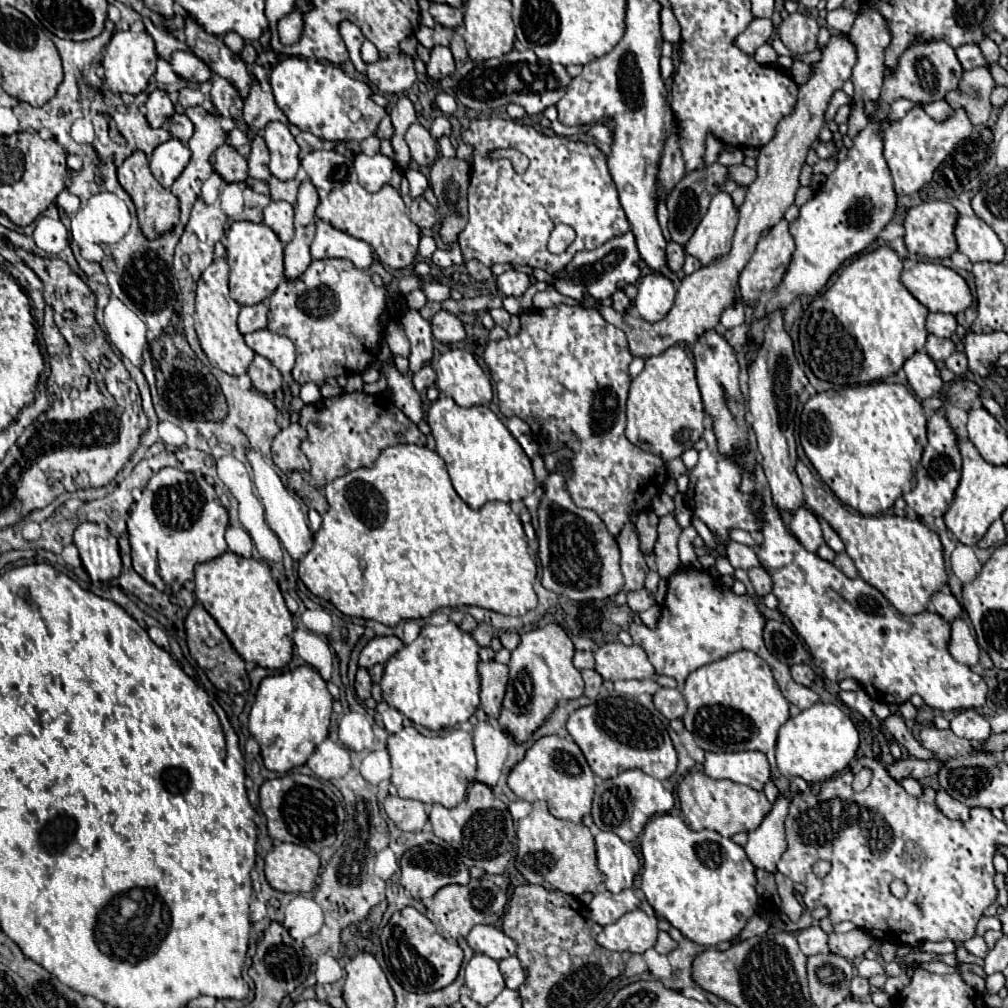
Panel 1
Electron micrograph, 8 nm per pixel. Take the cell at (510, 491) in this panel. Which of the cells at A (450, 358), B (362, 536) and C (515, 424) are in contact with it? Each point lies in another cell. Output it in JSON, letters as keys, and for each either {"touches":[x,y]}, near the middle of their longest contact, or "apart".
{"A":{"touches":[456,402]},"B":{"touches":[457,492]},"C":{"touches":[509,430]}}

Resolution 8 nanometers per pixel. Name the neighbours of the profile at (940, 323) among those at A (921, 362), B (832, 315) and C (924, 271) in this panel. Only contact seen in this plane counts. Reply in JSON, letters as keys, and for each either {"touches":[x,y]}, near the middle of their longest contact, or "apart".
{"A":"apart","B":{"touches":[925,323]},"C":{"touches":[943,312]}}

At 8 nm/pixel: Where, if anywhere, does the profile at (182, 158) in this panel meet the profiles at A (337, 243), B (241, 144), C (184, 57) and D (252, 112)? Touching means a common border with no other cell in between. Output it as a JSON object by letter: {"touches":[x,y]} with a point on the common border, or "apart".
{"A":"apart","B":"apart","C":"apart","D":"apart"}

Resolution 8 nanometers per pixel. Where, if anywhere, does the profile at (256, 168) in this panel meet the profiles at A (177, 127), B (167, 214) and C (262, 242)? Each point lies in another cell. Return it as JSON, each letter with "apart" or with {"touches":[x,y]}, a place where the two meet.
{"A":"apart","B":"apart","C":"apart"}

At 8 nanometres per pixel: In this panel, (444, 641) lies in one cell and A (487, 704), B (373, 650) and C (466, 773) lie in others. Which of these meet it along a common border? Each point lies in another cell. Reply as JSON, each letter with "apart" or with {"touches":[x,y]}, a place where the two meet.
{"A":{"touches":[479,683]},"B":{"touches":[395,653]},"C":{"touches":[448,729]}}

